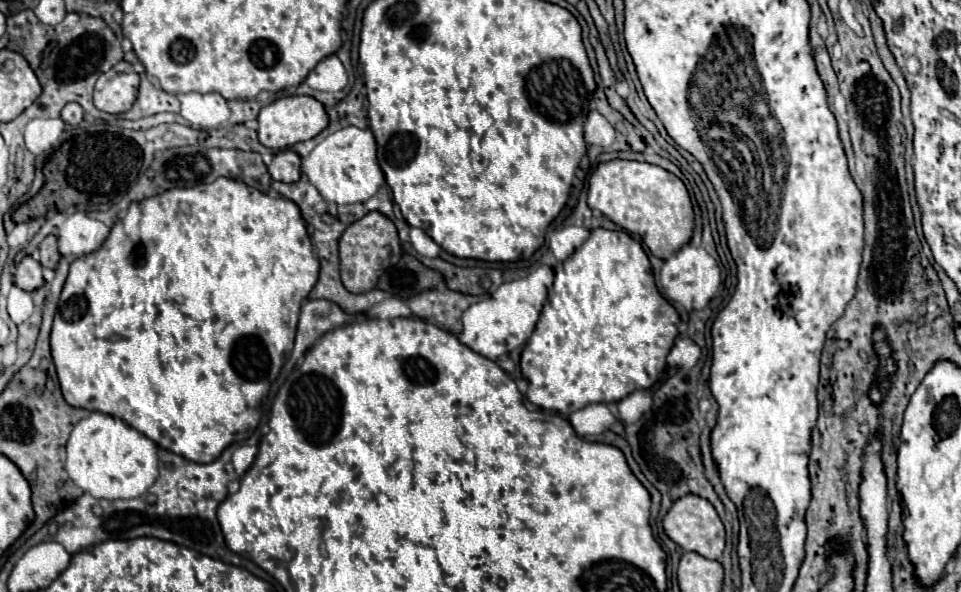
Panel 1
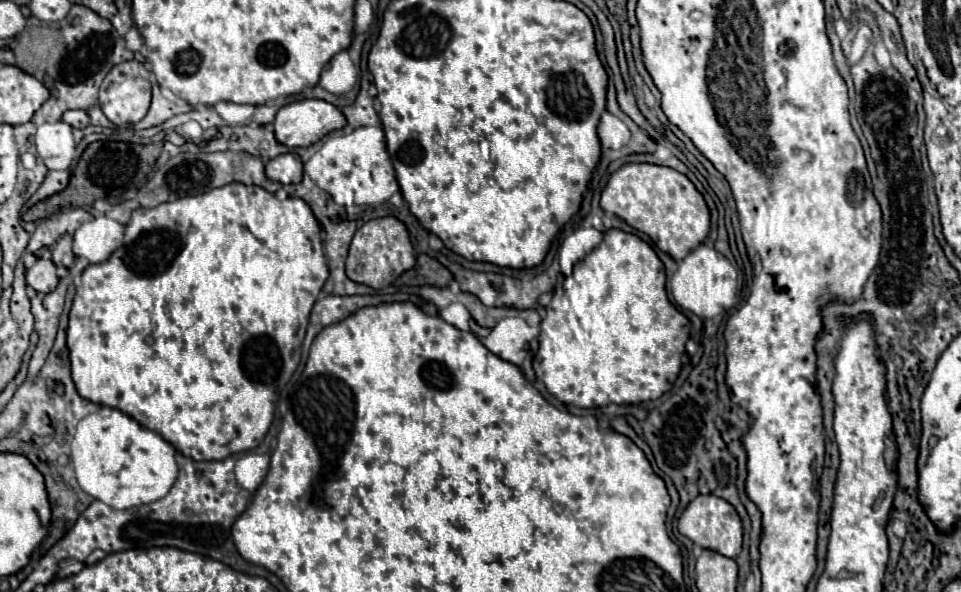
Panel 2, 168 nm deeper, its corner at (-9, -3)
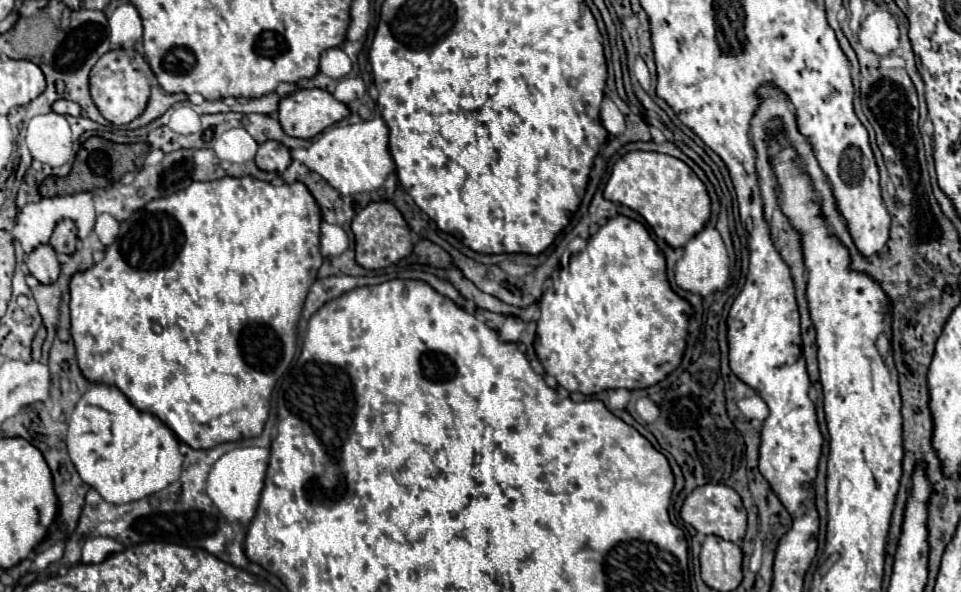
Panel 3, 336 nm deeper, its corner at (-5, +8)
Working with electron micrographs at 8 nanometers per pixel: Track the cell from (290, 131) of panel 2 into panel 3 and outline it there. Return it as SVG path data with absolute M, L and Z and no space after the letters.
M299 89L279 101L279 123L289 137L311 139L347 115L347 105L323 89Z

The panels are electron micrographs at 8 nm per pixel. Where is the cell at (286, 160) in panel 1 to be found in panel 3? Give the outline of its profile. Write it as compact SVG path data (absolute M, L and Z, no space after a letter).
M265 141L263 145L259 145L259 151L255 155L255 163L263 171L283 173L291 165L291 153L283 143Z

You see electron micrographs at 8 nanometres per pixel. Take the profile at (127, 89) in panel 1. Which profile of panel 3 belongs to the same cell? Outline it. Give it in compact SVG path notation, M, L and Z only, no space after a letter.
M115 49L105 53L91 69L89 83L91 83L91 97L97 109L107 121L115 125L125 125L133 121L147 107L151 83L149 77L145 75L145 61L141 53L135 49Z

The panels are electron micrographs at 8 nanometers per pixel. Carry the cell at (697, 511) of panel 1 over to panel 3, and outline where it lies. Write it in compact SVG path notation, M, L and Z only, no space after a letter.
M703 485L693 489L681 507L681 517L699 533L717 535L731 543L739 543L747 529L747 511L741 503L741 497L731 487L725 485Z

